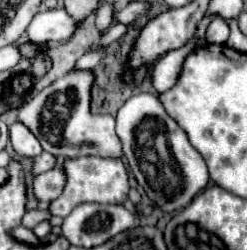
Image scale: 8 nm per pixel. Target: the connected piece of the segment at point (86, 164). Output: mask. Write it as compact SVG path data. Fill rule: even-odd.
M87 155L87 157L67 159L63 163L63 171L65 171L65 187L63 187L63 193L49 203L49 213L51 215L67 217L77 205L87 203L87 201L123 203L127 199L129 177L127 177L127 169L125 169L123 161L117 159L117 157L93 157L93 155Z

